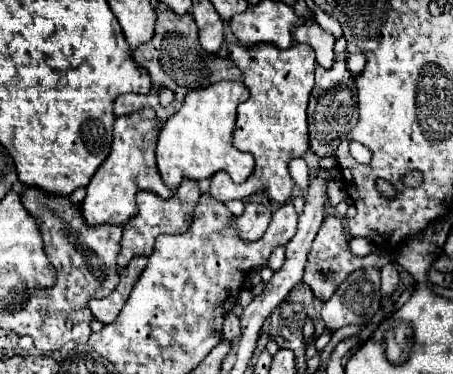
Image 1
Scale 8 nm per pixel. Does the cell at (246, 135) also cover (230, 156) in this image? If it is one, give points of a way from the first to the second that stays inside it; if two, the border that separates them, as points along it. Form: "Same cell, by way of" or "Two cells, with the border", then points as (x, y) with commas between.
Two cells, with the border (251, 175), (255, 169), (254, 156), (238, 150), (233, 145), (233, 133), (236, 130), (238, 109)

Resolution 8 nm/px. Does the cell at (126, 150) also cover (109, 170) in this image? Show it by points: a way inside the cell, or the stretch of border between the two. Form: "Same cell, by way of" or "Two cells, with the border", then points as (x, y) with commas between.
Same cell, by way of (108, 168)

